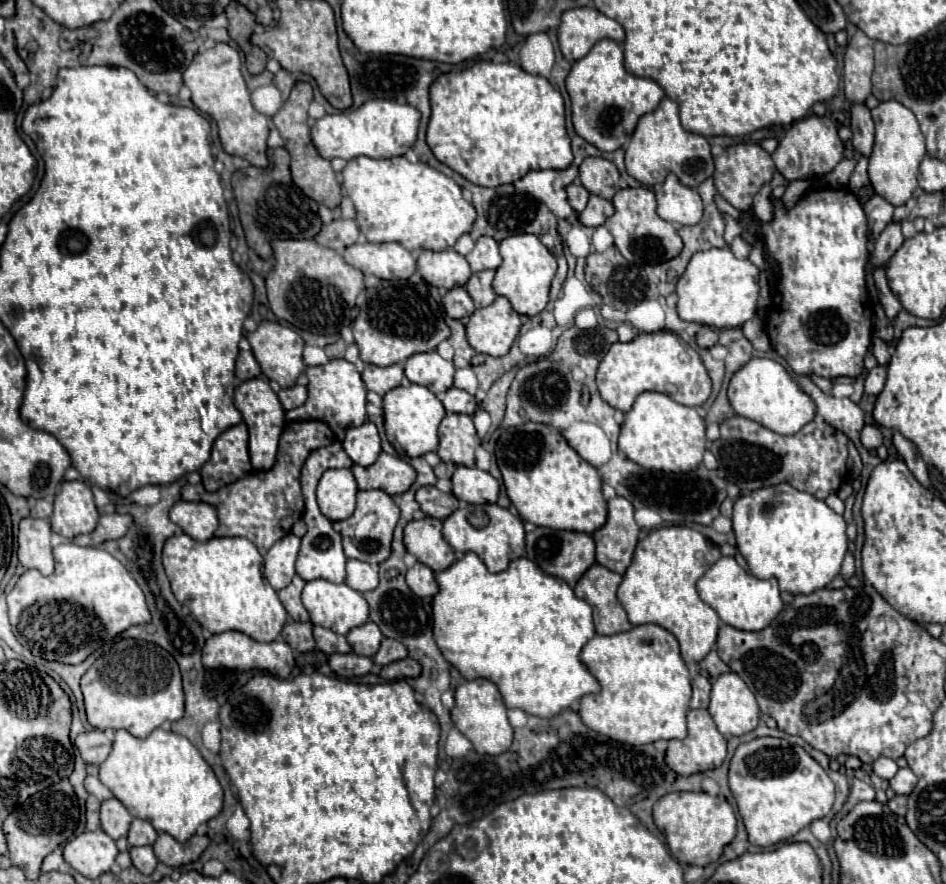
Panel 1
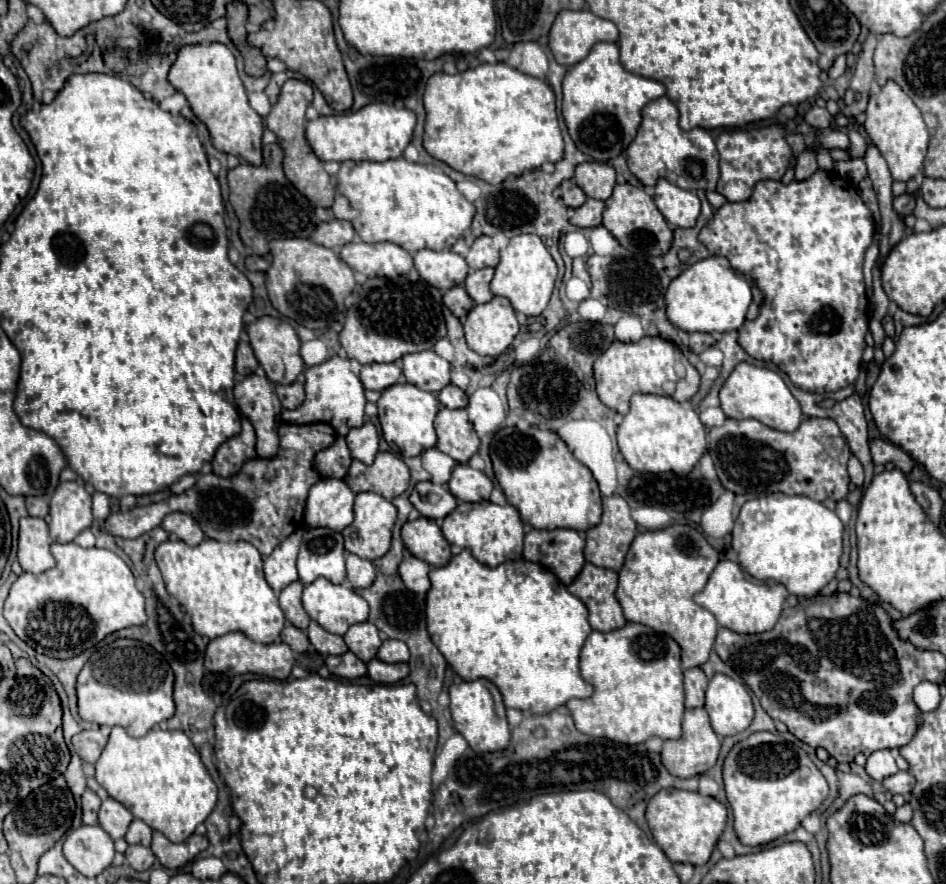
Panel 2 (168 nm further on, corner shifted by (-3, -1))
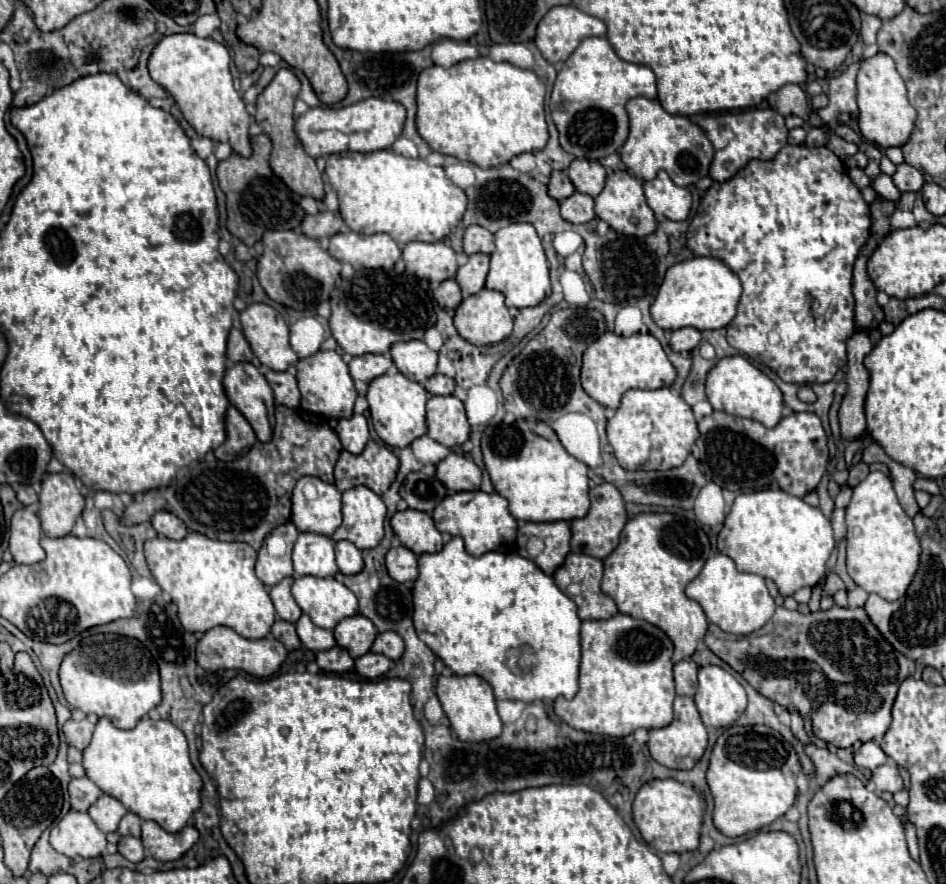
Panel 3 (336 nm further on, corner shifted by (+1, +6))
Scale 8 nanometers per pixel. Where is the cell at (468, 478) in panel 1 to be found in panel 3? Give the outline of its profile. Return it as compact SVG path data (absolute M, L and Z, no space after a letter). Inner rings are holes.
M448 453L448 457L436 465L436 477L450 491L478 491L482 471L474 461L456 453Z

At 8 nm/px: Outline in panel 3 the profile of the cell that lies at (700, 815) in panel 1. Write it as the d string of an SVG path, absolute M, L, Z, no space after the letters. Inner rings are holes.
M654 779L638 791L632 813L644 841L656 853L686 853L696 851L700 845L700 829L704 823L704 797L694 787L684 785L676 779Z

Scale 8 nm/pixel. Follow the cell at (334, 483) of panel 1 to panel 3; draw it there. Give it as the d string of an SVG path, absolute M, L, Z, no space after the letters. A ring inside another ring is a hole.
M300 477L292 493L292 523L298 531L330 537L342 523L342 493L318 477ZM304 489L314 489L316 495L310 497Z

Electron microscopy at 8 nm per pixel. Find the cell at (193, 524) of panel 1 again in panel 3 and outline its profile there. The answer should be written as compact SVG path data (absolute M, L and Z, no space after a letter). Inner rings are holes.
M158 511L152 517L152 527L158 531L158 535L164 535L168 539L184 539L188 535L188 527L184 525L184 521L168 511Z

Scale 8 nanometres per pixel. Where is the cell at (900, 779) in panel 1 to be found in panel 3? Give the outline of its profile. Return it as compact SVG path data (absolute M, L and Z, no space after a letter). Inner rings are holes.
M894 763L880 765L872 771L872 781L876 783L876 791L890 791L896 793L904 787L904 781L898 773L898 767Z

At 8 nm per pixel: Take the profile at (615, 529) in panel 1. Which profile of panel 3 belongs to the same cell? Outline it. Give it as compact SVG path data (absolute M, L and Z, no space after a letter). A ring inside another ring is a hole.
M602 483L590 491L590 511L582 519L574 519L570 523L572 527L572 551L574 553L586 553L598 559L606 559L616 545L620 543L620 533L628 521L624 499L620 497L620 491L612 483Z

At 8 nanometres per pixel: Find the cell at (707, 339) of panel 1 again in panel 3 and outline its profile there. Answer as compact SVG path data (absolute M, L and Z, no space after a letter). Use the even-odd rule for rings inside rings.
M684 327L684 329L676 329L672 331L672 339L670 339L670 347L678 353L690 353L692 349L696 349L696 345L702 341L702 333L694 327Z

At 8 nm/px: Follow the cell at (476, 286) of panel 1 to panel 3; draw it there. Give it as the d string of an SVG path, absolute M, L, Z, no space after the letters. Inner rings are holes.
M482 253L470 255L468 263L458 269L456 281L458 281L464 295L474 295L480 289L484 289L484 281L488 275L488 259L490 257L482 255Z

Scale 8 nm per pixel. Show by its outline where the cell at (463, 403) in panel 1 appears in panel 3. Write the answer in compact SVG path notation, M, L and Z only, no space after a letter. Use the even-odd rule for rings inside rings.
M438 373L438 375L432 375L432 377L424 383L424 387L426 387L426 391L432 393L432 395L452 395L456 383L454 383L454 379Z

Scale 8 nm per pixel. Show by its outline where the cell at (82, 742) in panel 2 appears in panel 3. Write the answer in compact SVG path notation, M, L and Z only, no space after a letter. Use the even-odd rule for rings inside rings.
M70 719L64 725L64 735L66 735L68 743L74 745L76 749L80 749L80 751L84 751L90 745L92 733L94 733L94 723L90 723L88 719L84 719L84 721Z

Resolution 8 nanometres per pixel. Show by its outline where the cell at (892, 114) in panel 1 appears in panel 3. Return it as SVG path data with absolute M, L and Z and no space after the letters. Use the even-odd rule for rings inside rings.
M884 53L866 57L858 71L856 83L858 83L858 107L860 107L858 125L862 137L882 149L904 147L908 143L908 137L912 135L918 113L906 97L906 85L894 67L894 61Z

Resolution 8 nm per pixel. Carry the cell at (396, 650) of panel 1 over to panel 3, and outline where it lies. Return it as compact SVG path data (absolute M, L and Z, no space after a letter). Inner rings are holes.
M386 631L386 633L378 633L372 649L372 653L382 653L386 657L390 657L392 661L398 661L404 653L404 641L400 641L398 633Z

